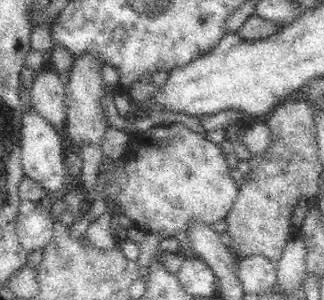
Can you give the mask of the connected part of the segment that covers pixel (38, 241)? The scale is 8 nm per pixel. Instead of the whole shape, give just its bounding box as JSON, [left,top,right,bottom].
[16,200,54,253]

